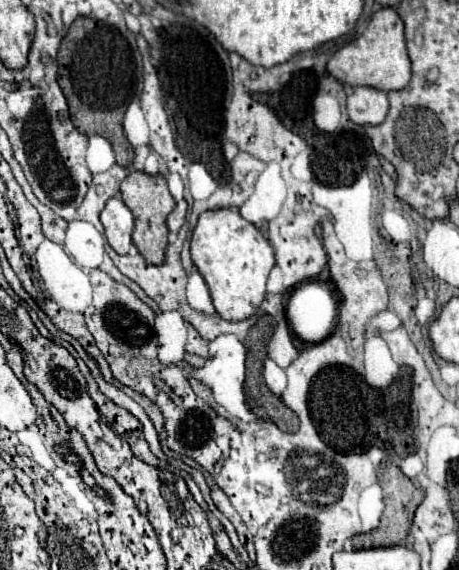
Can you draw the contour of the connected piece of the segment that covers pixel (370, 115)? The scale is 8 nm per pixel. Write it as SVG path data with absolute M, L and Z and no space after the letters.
M370 86L352 88L346 100L348 116L356 124L380 124L388 112L388 98L384 90Z

